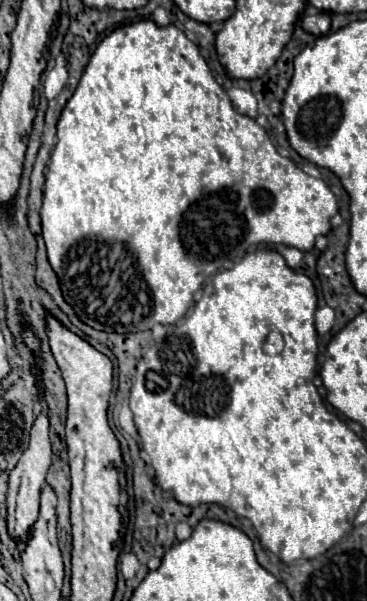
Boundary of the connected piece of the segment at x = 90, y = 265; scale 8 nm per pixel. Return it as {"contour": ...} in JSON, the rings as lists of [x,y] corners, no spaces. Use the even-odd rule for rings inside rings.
{"contour":[[[140,20],[136,24],[116,28],[98,44],[80,78],[76,92],[66,102],[58,120],[58,144],[54,146],[50,156],[44,186],[44,204],[40,210],[42,236],[48,248],[48,260],[58,274],[66,302],[76,310],[84,324],[96,330],[112,330],[120,334],[150,330],[154,324],[178,322],[190,308],[194,292],[204,284],[204,280],[218,270],[230,268],[232,264],[236,264],[236,260],[240,260],[240,256],[244,256],[242,242],[286,244],[308,252],[318,236],[330,232],[330,218],[334,214],[338,214],[338,200],[334,192],[326,186],[326,182],[320,178],[310,178],[306,172],[294,166],[290,158],[280,156],[266,128],[262,128],[254,118],[234,110],[232,100],[212,76],[198,46],[188,40],[178,26],[158,26],[154,20]]]}

